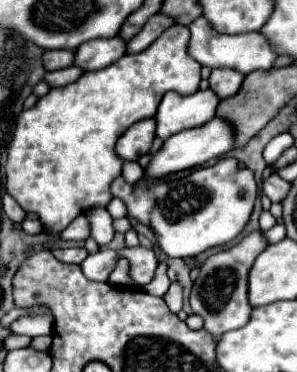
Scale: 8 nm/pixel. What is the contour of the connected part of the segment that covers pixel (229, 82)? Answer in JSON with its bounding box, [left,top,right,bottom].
[209,68,243,100]

